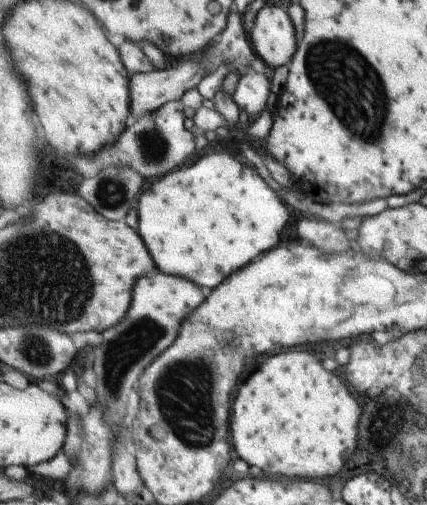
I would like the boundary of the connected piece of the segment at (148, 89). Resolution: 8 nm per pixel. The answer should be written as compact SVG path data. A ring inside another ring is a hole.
M201 58L198 61L182 60L168 69L153 70L151 73L132 74L128 82L130 101L132 101L131 117L153 113L170 101L180 101L186 92L196 89L206 74L208 74L207 67L201 62Z

